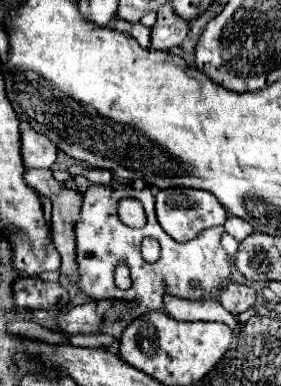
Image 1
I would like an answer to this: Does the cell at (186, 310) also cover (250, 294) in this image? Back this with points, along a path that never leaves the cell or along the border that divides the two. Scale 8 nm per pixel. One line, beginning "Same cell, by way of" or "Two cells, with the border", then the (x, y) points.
Two cells, with the border (219, 302), (222, 304), (222, 307), (224, 307), (224, 309), (227, 309), (228, 311), (230, 311), (230, 313), (236, 315)

